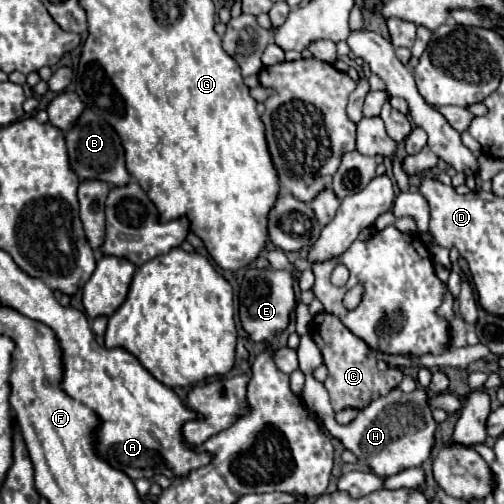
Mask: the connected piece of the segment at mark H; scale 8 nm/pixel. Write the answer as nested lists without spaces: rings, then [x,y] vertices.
[[[309,334],[301,337],[296,351],[299,367],[306,372],[304,373],[306,380],[304,390],[302,390],[302,400],[310,408],[312,416],[316,416],[316,420],[320,420],[322,426],[334,438],[338,438],[354,456],[364,456],[370,472],[374,472],[380,478],[388,478],[388,476],[398,474],[398,472],[402,472],[406,468],[416,468],[424,460],[430,458],[430,450],[434,446],[436,422],[432,418],[432,408],[426,404],[426,398],[428,398],[426,392],[416,388],[414,392],[404,394],[402,390],[394,388],[386,396],[382,396],[382,398],[374,400],[372,404],[368,404],[366,408],[362,408],[358,412],[358,416],[350,424],[340,426],[334,420],[332,406],[328,404],[326,388],[322,386],[322,382],[314,380],[314,376],[312,376],[312,370],[316,368],[314,365],[323,363],[321,352],[318,346],[315,346],[316,343],[310,338]]]

